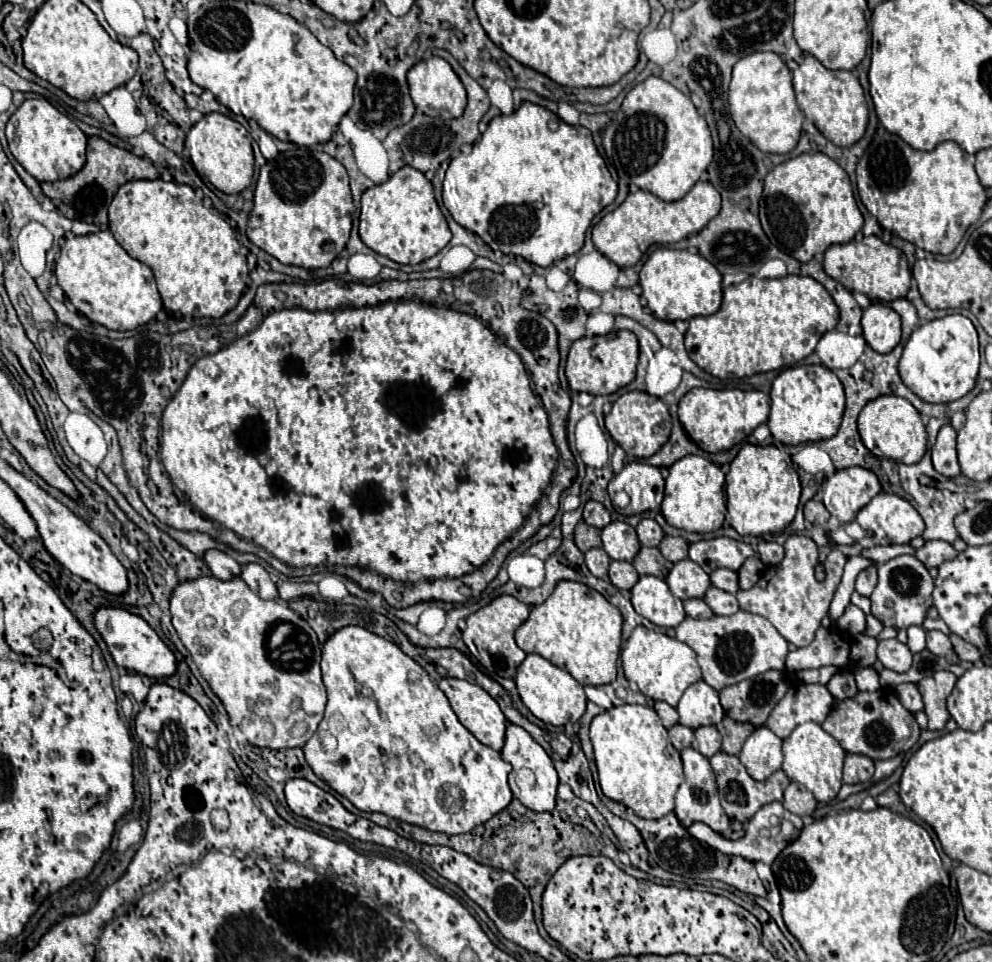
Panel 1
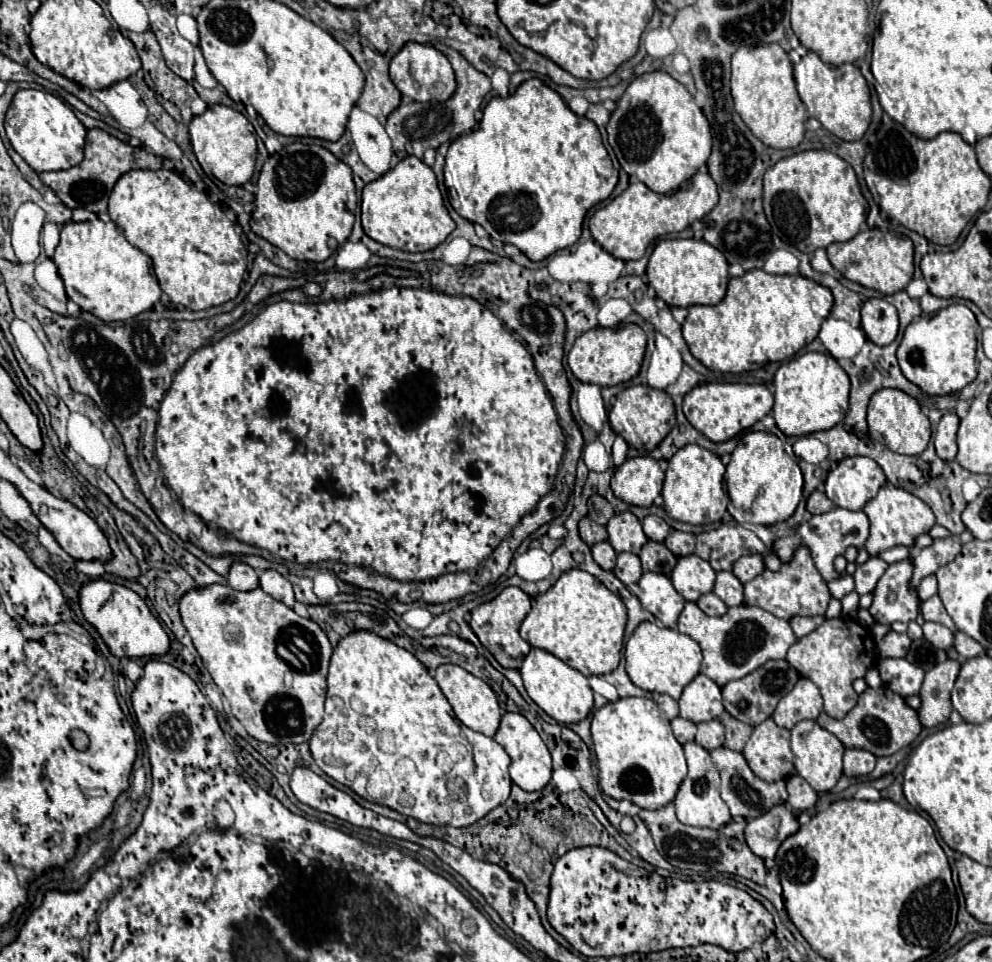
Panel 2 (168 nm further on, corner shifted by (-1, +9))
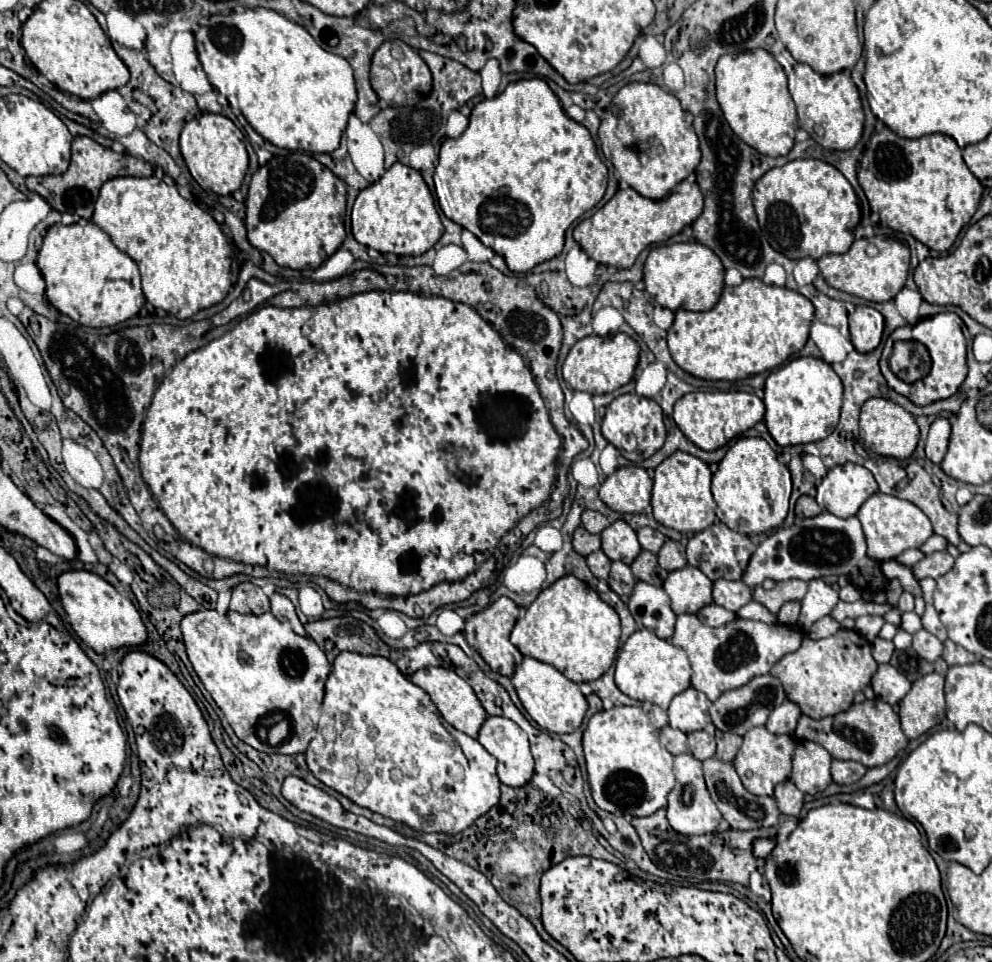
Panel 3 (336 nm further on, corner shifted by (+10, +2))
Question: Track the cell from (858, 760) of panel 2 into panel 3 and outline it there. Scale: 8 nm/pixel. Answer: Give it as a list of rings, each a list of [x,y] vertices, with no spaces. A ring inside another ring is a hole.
[[[834,760],[832,762],[832,780],[840,786],[844,784],[854,784],[864,776],[866,768],[860,762],[852,760]]]

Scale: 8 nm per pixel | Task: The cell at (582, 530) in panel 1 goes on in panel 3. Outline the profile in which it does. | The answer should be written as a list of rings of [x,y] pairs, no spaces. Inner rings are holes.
[[[578,528],[576,532],[574,532],[574,550],[578,552],[578,554],[582,554],[582,556],[588,556],[588,554],[592,554],[592,552],[596,552],[596,550],[600,550],[600,536],[598,534],[590,534],[586,528]]]

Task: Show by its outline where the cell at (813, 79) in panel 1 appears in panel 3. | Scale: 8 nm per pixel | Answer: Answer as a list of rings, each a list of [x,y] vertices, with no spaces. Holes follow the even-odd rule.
[[[796,64],[794,72],[788,76],[788,86],[796,102],[800,128],[804,128],[820,146],[826,150],[850,150],[856,146],[864,130],[864,110],[858,88],[848,72],[822,76],[808,64]]]

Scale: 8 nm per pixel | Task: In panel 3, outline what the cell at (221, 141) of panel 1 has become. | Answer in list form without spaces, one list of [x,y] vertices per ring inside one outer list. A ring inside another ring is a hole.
[[[202,114],[200,118],[188,122],[180,134],[180,150],[190,174],[198,184],[202,180],[202,184],[222,196],[228,196],[242,186],[244,174],[248,170],[248,152],[240,130],[226,116]]]

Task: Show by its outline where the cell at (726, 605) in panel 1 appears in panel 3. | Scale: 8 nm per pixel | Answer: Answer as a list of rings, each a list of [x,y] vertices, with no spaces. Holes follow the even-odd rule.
[[[716,580],[714,582],[714,602],[726,610],[740,610],[744,604],[752,602],[752,588],[744,586],[740,580]]]

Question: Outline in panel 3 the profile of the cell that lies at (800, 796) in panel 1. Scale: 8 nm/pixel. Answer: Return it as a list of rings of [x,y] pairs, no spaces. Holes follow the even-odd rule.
[[[780,782],[774,790],[774,798],[778,802],[778,808],[786,816],[798,816],[804,804],[804,794],[790,782]]]

